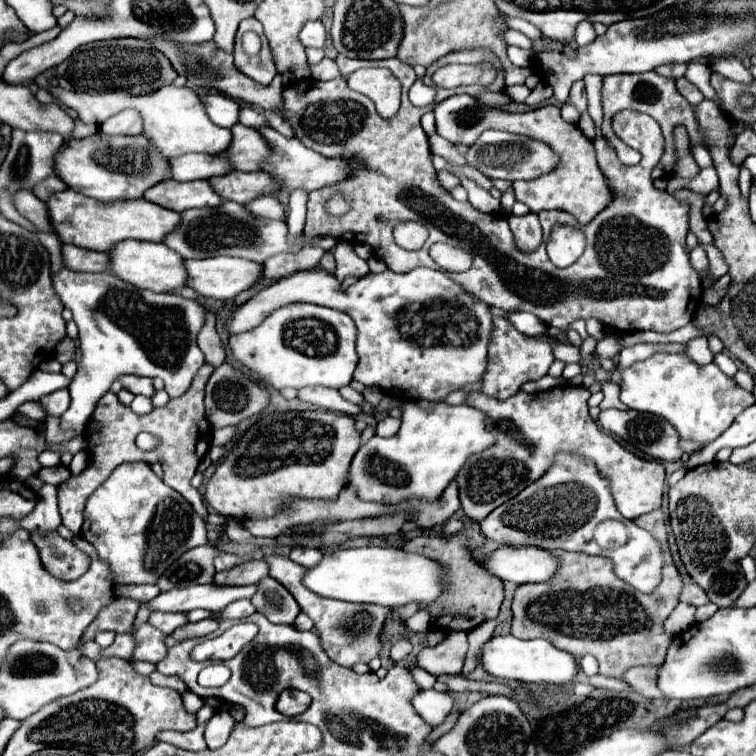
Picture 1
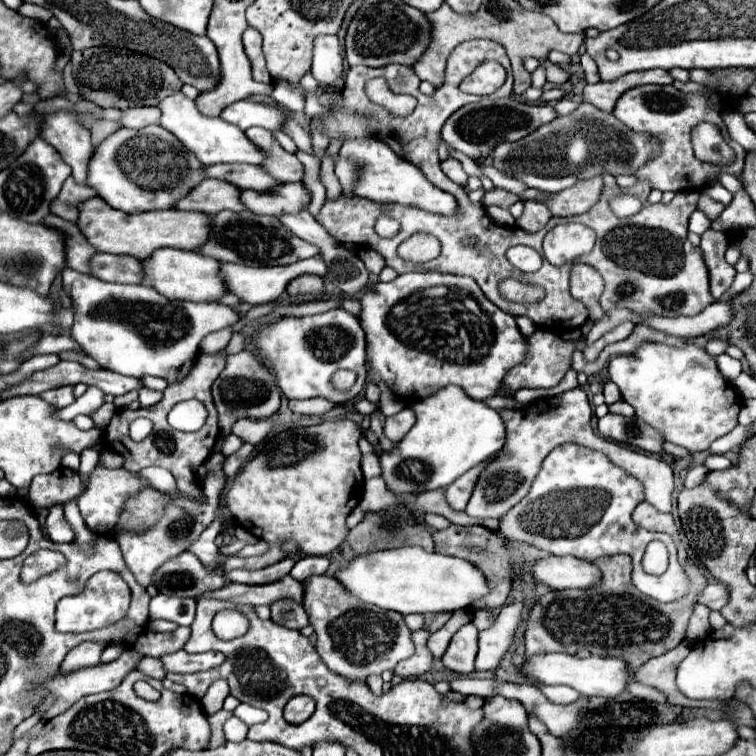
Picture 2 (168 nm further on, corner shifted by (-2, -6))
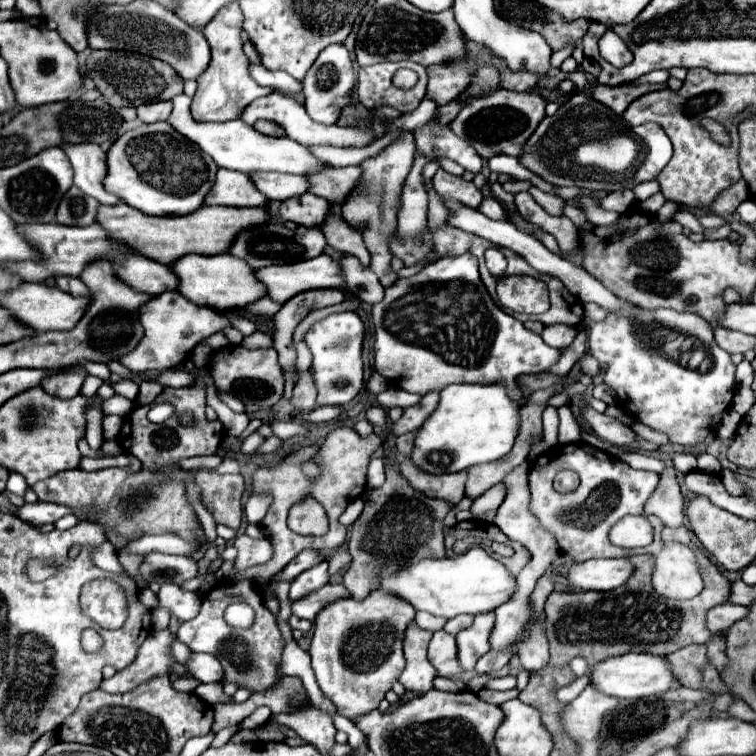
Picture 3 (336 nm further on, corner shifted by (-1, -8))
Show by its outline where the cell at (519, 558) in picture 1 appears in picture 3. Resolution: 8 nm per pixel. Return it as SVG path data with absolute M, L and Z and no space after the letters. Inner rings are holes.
M627 557L621 559L589 559L575 563L569 569L569 581L573 587L585 591L611 591L625 585L633 575L633 563Z

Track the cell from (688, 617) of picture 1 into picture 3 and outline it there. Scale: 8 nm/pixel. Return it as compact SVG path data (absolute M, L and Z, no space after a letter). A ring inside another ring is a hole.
M729 603L717 605L717 607L713 607L707 613L707 629L711 633L715 633L715 631L727 631L733 623L745 619L747 611L749 609L741 607L741 605L729 605Z

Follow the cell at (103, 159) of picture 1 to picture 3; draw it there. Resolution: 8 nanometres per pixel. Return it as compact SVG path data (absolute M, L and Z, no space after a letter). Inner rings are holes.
M167 121L151 123L127 131L109 149L109 173L103 179L105 189L121 197L127 205L147 215L189 215L203 207L213 187L217 165L209 155L177 133Z

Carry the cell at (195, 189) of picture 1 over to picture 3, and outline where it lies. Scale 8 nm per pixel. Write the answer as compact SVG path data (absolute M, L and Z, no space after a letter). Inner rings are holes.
M219 169L217 181L207 195L207 205L229 205L229 207L257 207L267 205L269 199L253 187L253 181L245 173Z

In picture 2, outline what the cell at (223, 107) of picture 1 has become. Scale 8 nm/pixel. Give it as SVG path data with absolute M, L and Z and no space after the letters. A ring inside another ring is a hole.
M244 99L244 101L236 101L228 105L220 113L220 119L226 119L226 123L232 123L242 131L254 125L270 129L270 131L280 131L282 123L288 119L288 113L280 109L278 105L266 105L266 103Z

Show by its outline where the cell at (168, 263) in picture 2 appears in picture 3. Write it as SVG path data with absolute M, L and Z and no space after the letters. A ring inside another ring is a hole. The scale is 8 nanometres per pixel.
M221 253L221 255L185 255L181 257L175 265L173 271L179 277L179 293L183 293L187 299L191 299L197 305L205 305L205 307L221 307L219 311L233 311L233 309L241 309L249 303L259 301L261 297L265 297L265 285L261 285L261 281L257 281L257 277L253 277L253 267L249 267L243 259L229 255L229 253Z

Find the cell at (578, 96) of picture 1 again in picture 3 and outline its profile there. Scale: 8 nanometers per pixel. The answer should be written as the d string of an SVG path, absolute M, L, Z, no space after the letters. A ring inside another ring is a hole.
M665 83L659 85L617 85L617 87L607 87L607 85L595 85L593 87L593 97L601 101L603 105L611 107L617 115L621 115L635 99L639 99L645 93L665 89Z

